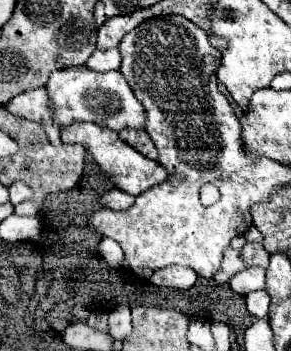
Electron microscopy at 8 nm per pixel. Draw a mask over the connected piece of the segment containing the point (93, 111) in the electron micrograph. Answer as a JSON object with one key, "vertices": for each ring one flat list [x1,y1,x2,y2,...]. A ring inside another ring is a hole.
{"vertices":[[87,65,57,69,49,75,49,81,47,81,45,89,49,93,53,123,59,129,65,129,73,123,95,123,95,125,111,129,111,131,121,131,125,127,143,129,145,109,135,99,133,91,127,85,121,71,99,73,99,71,89,69]]}

